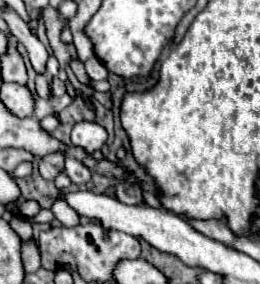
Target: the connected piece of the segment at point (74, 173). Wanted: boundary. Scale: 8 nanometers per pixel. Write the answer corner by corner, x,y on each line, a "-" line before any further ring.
65,157
65,173
75,185
83,185
91,179
91,171
81,161
75,161
75,157

